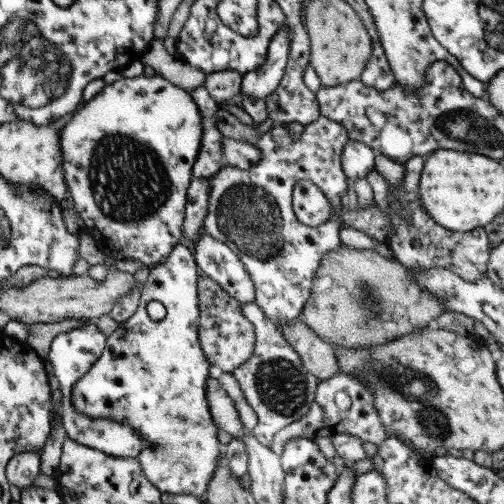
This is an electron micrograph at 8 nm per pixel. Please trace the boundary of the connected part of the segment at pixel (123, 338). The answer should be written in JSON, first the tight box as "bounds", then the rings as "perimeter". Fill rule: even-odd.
{"bounds":[71,245,224,498],"perimeter":[[[179,245],[171,250],[171,252],[164,258],[163,262],[157,266],[149,267],[149,276],[144,282],[144,286],[141,288],[141,294],[139,294],[138,305],[135,312],[127,320],[123,320],[118,324],[116,329],[106,337],[105,347],[101,352],[99,358],[89,367],[89,370],[77,379],[77,382],[73,383],[71,387],[71,406],[83,414],[83,416],[89,416],[89,418],[95,418],[104,423],[105,420],[113,420],[113,422],[121,422],[121,424],[127,424],[133,428],[133,432],[137,434],[137,438],[141,438],[145,442],[145,447],[141,447],[141,451],[137,453],[137,460],[139,461],[139,467],[145,475],[145,479],[153,484],[154,488],[161,492],[170,492],[176,494],[190,494],[200,498],[205,495],[209,482],[212,480],[213,470],[217,468],[217,456],[220,456],[222,452],[222,443],[224,438],[221,432],[218,430],[217,425],[213,423],[211,419],[211,413],[207,411],[207,399],[205,399],[205,384],[207,384],[207,376],[214,374],[214,370],[211,364],[207,362],[205,355],[200,350],[200,345],[197,337],[198,326],[198,267],[195,265],[193,255],[187,250],[187,246]],[[151,300],[157,300],[165,308],[165,315],[162,319],[151,320],[145,311],[145,305]]]}

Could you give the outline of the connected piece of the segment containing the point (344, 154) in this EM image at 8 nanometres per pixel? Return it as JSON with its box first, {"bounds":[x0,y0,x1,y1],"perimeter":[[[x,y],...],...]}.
{"bounds":[340,139,374,178],"perimeter":[[[347,139],[340,154],[340,166],[346,178],[365,178],[374,170],[374,150],[359,141]]]}

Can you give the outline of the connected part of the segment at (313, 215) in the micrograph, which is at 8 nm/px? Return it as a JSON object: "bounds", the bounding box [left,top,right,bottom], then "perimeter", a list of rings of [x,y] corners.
{"bounds":[290,180,334,227],"perimeter":[[[300,180],[293,185],[290,204],[296,220],[309,227],[320,226],[334,216],[325,194],[308,180]]]}

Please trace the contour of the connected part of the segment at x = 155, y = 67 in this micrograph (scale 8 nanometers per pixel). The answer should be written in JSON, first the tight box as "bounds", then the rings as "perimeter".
{"bounds":[141,39,205,92],"perimeter":[[[151,39],[149,46],[141,57],[142,66],[149,66],[154,74],[169,80],[171,84],[179,86],[185,92],[193,92],[204,84],[205,74],[197,68],[191,68],[184,62],[178,62],[175,57],[167,54],[161,39]]]}

